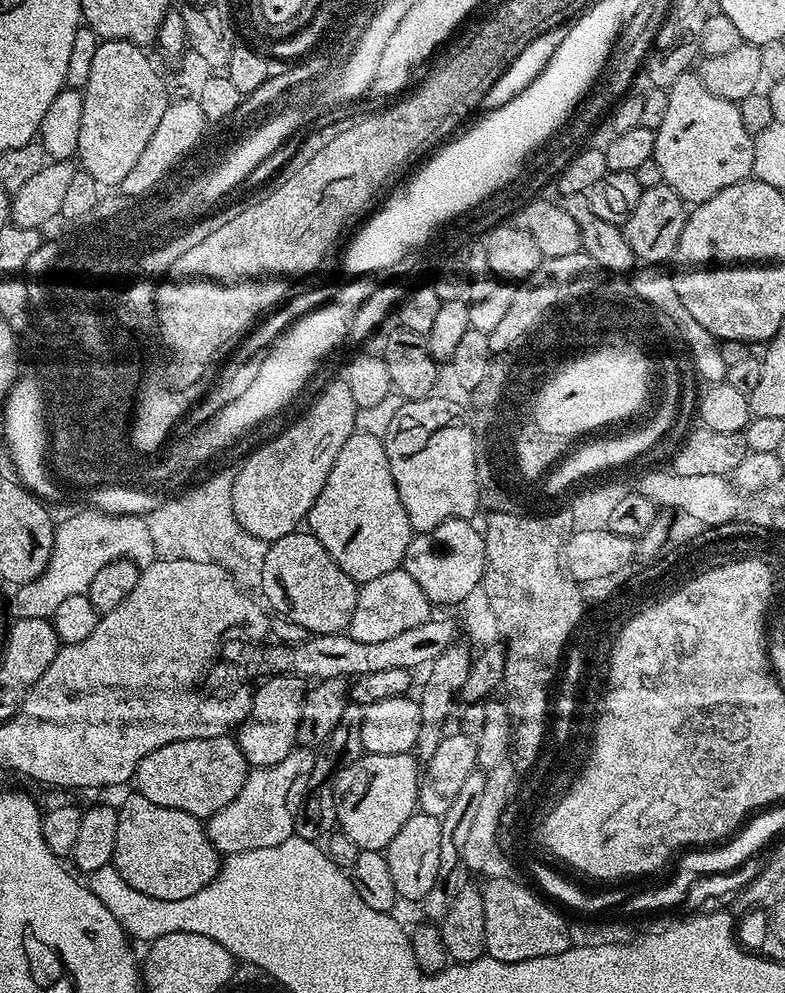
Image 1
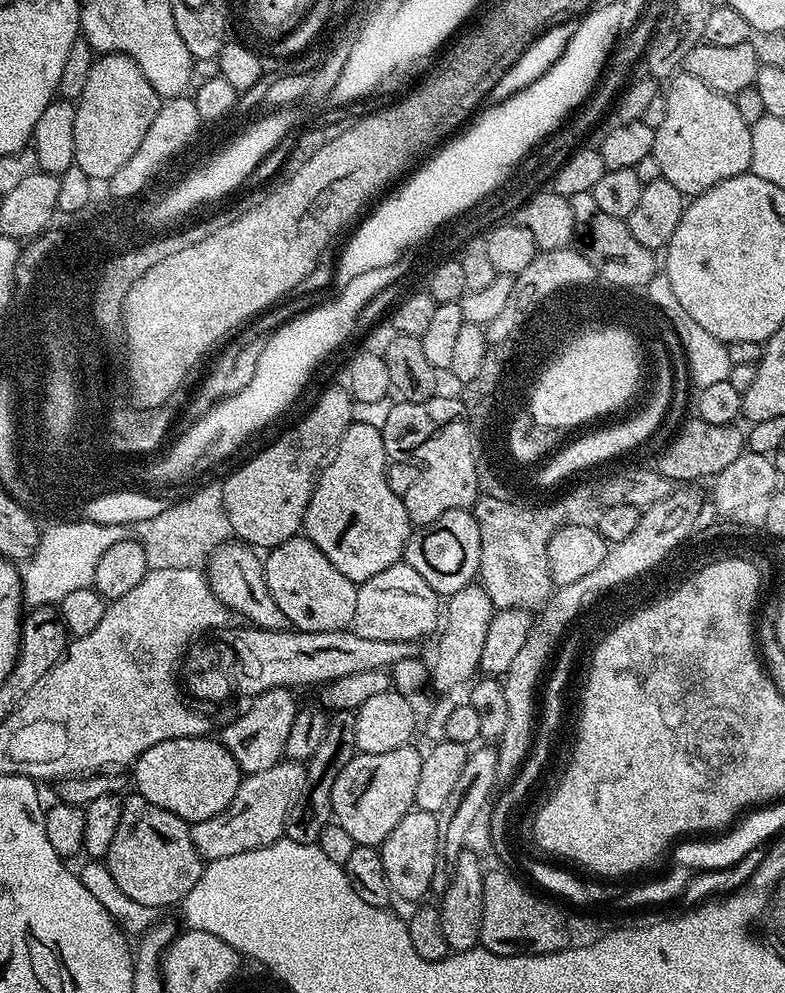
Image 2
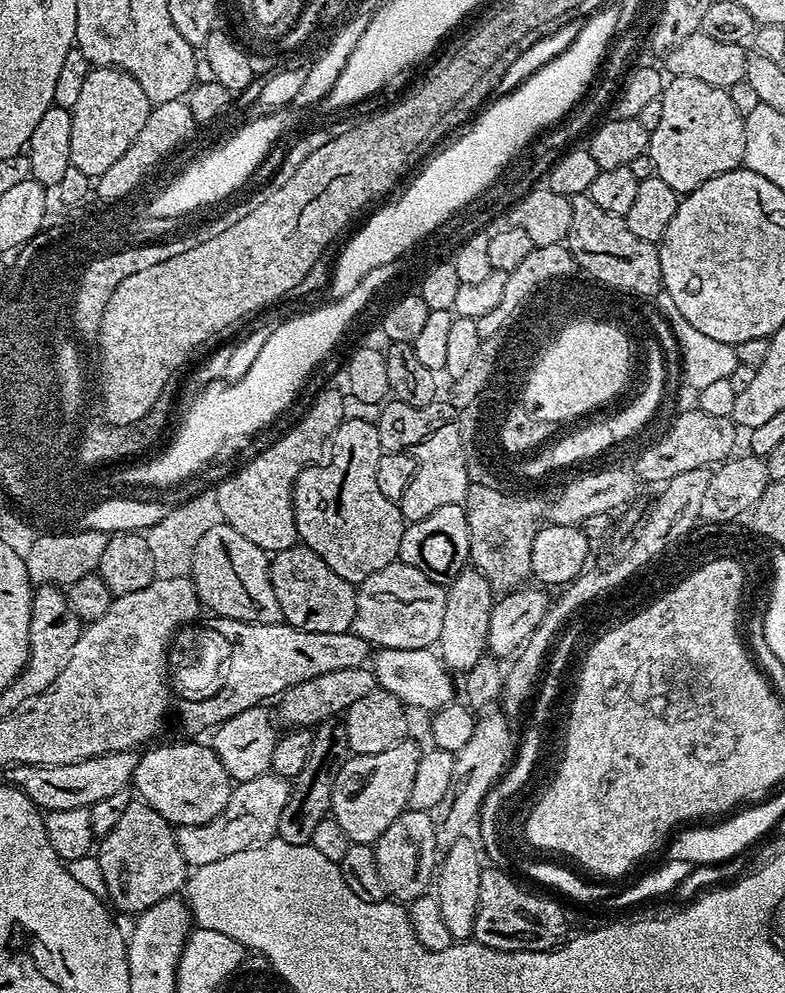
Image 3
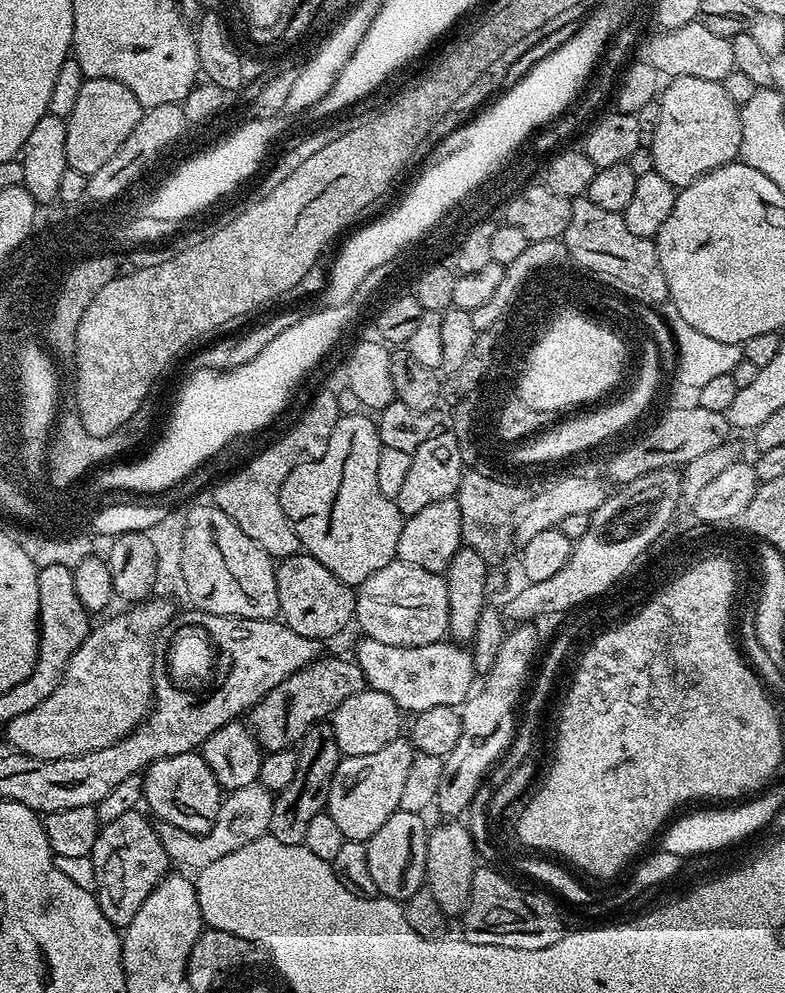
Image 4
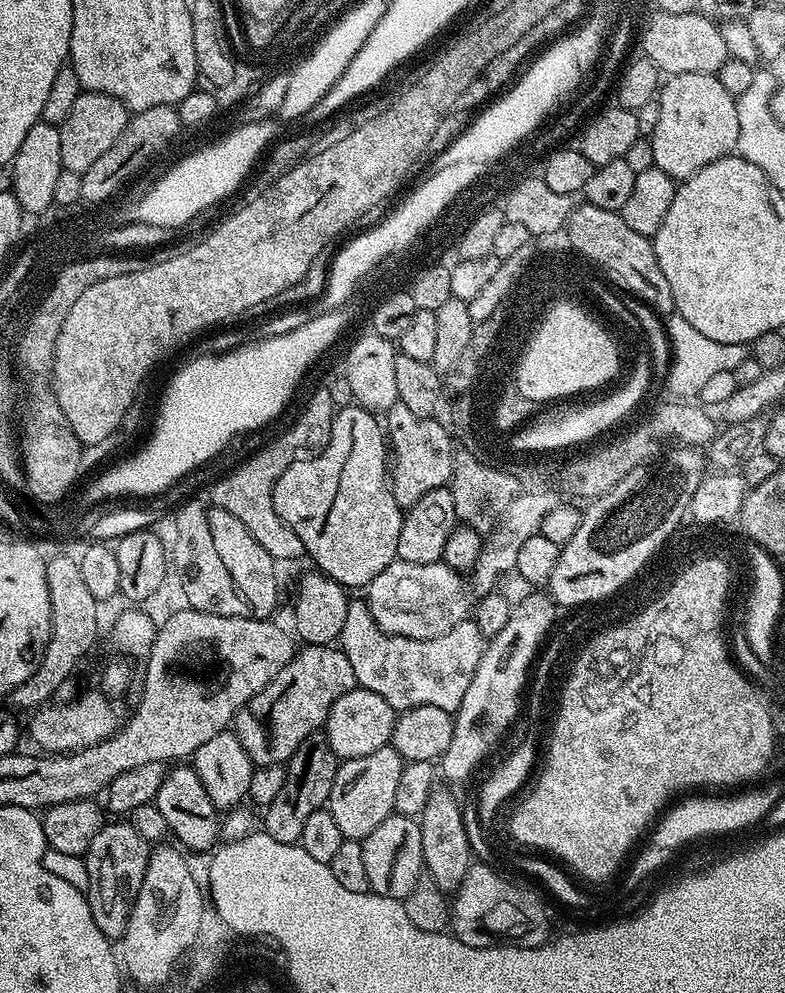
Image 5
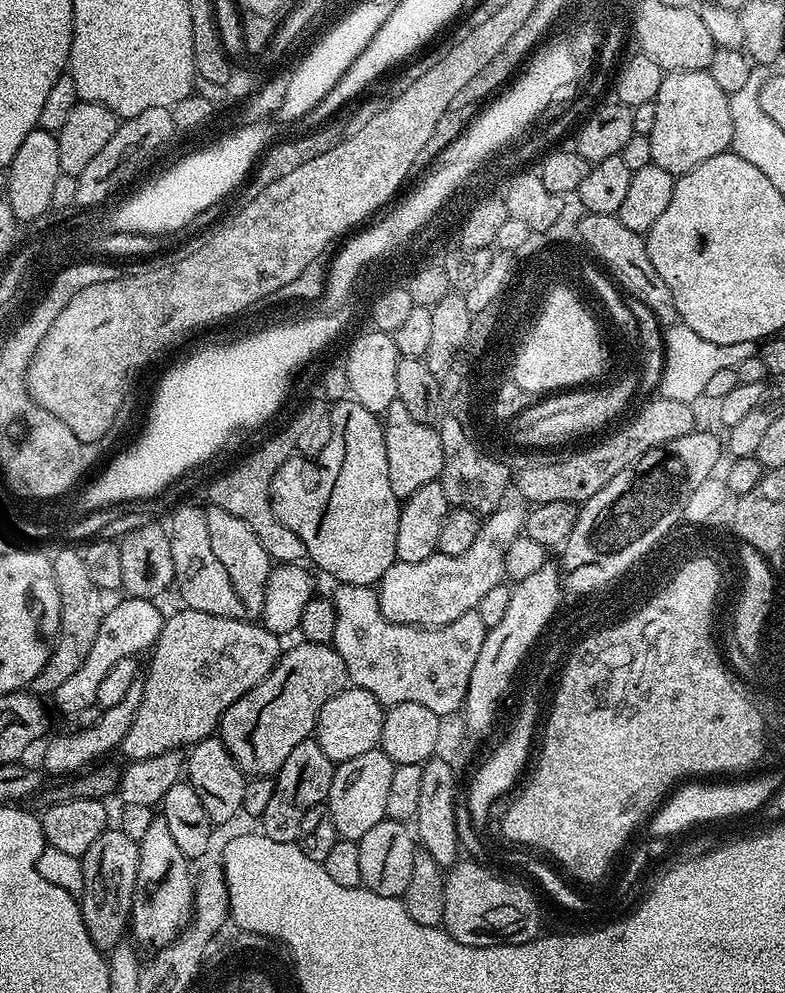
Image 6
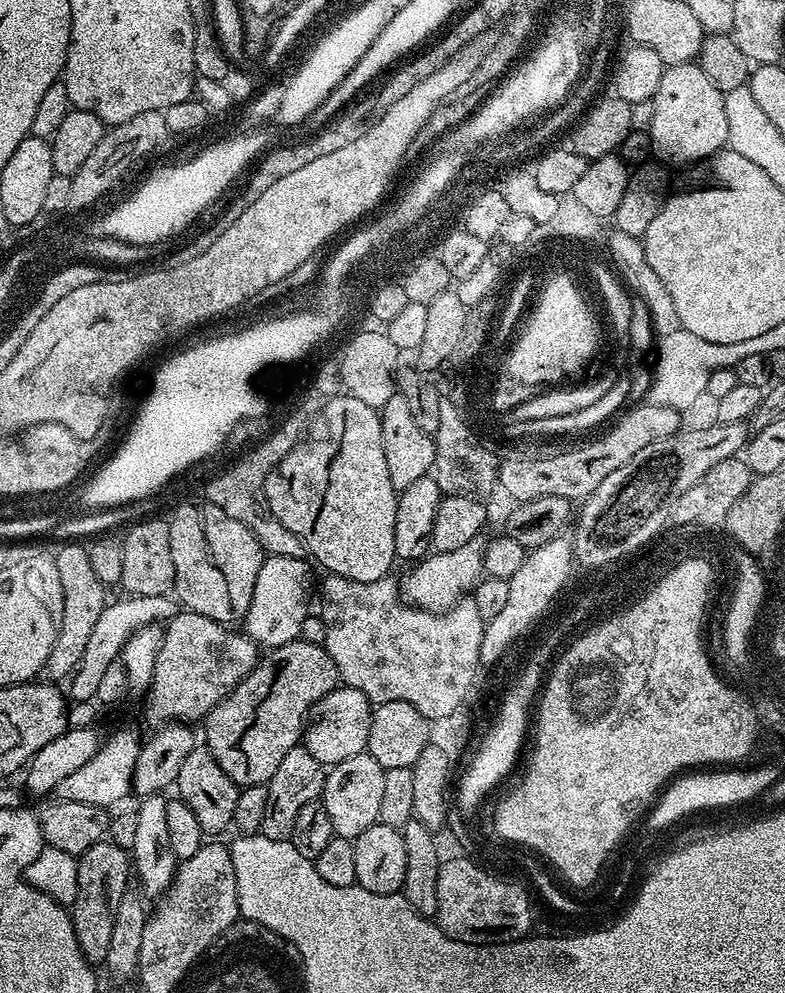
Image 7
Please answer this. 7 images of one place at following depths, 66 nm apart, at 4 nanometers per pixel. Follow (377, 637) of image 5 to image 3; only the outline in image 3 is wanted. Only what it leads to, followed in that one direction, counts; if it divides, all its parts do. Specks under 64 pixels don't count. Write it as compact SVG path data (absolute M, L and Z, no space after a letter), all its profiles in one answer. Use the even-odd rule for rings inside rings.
M376 648L370 660L370 669L376 677L376 683L383 691L394 694L409 709L421 708L425 714L431 714L437 708L444 708L453 703L456 690L452 685L453 673L440 661L439 655L432 648L418 650L394 650Z

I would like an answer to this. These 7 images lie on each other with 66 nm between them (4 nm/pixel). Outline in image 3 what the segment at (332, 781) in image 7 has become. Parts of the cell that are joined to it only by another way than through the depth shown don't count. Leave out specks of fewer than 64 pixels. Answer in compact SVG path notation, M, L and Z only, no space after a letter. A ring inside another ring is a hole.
M405 738L390 746L390 750L382 750L382 754L352 754L345 760L334 782L330 816L342 826L351 843L375 845L386 826L408 808L421 751L421 745Z

